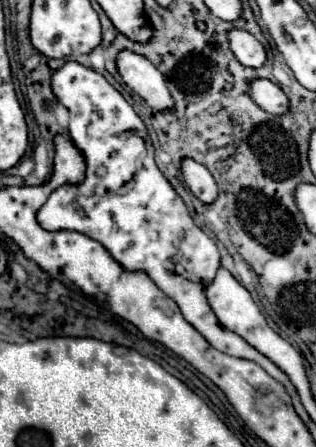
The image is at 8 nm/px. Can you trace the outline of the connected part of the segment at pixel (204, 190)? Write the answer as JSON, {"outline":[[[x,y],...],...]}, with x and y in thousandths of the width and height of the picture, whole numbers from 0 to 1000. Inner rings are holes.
{"outline":[[[579,353],[573,385],[579,385],[585,412],[636,452],[661,456],[687,443],[687,412],[680,412],[668,385],[642,367],[617,362],[611,353]]]}

